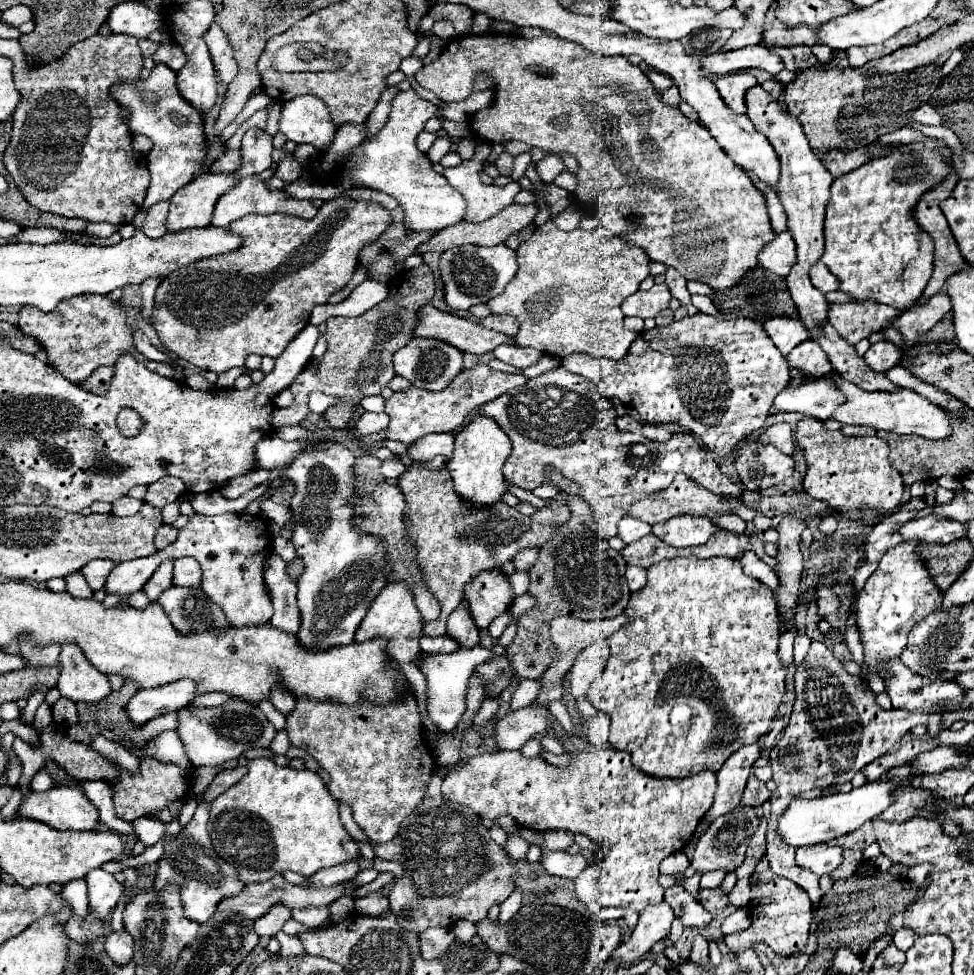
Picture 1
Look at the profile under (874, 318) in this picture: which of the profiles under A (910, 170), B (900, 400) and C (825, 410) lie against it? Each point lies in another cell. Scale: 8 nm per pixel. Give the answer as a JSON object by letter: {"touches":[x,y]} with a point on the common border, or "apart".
{"A":{"touches":[880,303]},"B":"apart","C":"apart"}

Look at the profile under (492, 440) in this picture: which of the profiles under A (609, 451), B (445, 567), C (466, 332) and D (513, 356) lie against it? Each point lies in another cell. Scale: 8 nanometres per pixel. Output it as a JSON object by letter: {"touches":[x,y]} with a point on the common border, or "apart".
{"A":{"touches":[507,437]},"B":{"touches":[459,496]},"C":"apart","D":"apart"}

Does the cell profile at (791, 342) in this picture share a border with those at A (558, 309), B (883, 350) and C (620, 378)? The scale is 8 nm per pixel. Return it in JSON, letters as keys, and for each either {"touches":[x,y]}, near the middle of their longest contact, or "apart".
{"A":"apart","B":"apart","C":{"touches":[772,341]}}

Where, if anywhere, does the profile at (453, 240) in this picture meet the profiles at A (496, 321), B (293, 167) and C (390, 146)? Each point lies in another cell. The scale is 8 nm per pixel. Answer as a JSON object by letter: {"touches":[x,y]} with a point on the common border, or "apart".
{"A":"apart","B":"apart","C":{"touches":[448,225]}}

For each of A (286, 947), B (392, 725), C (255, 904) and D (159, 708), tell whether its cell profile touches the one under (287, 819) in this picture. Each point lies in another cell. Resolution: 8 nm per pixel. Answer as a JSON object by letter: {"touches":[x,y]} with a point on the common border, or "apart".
{"A":"apart","B":{"touches":[331,794]},"C":{"touches":[263,881]},"D":"apart"}

